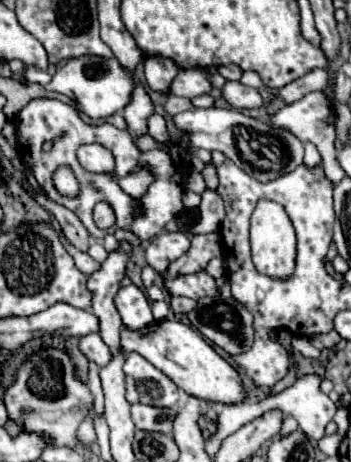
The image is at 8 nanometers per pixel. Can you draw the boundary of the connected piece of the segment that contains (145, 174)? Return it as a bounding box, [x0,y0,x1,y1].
[118,168,154,198]

